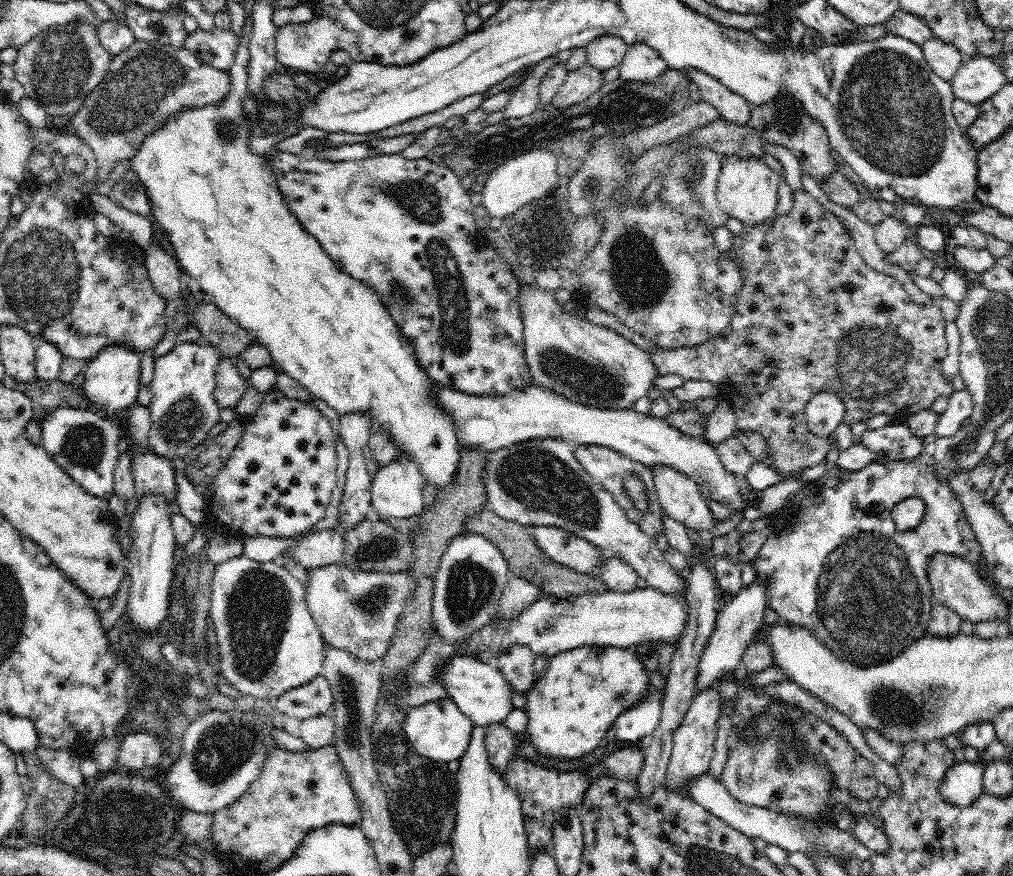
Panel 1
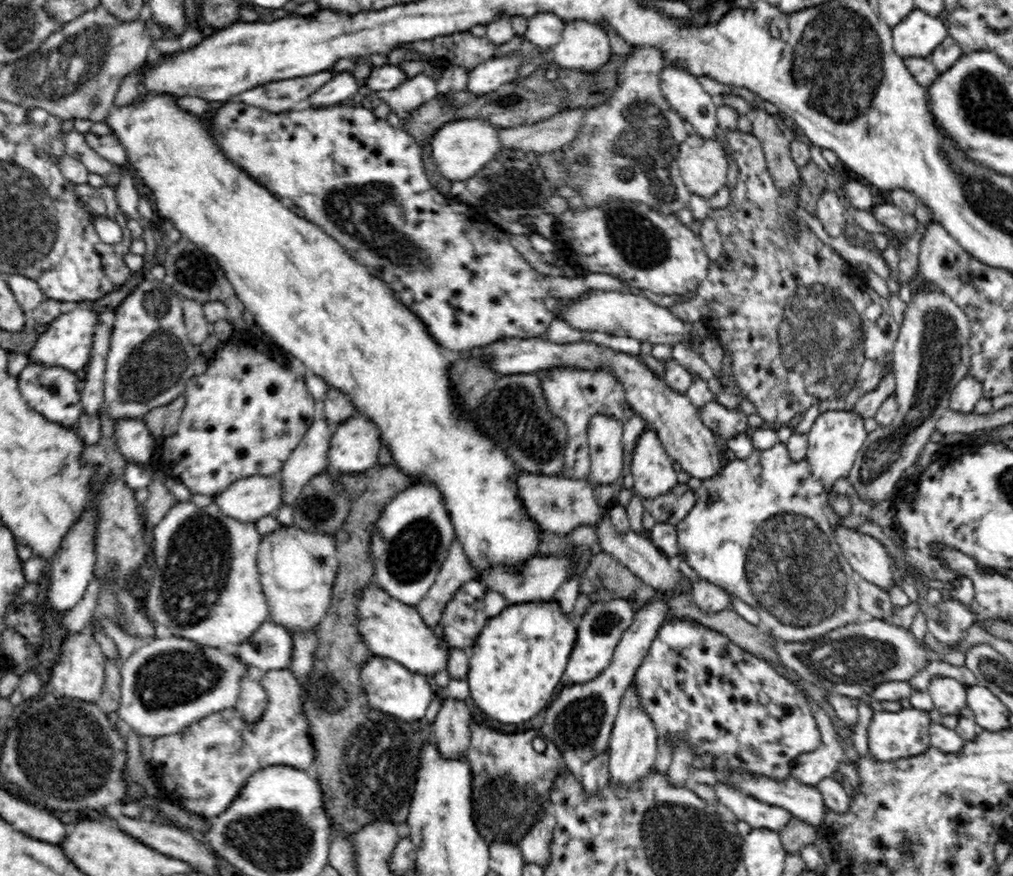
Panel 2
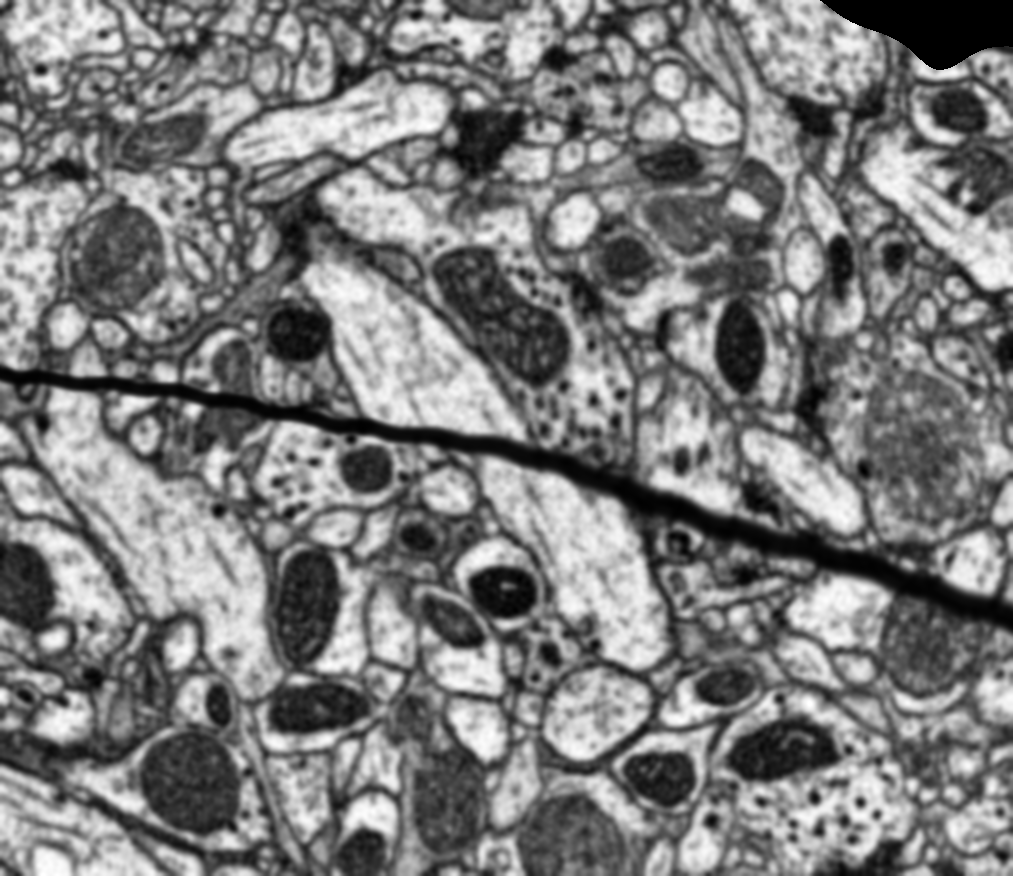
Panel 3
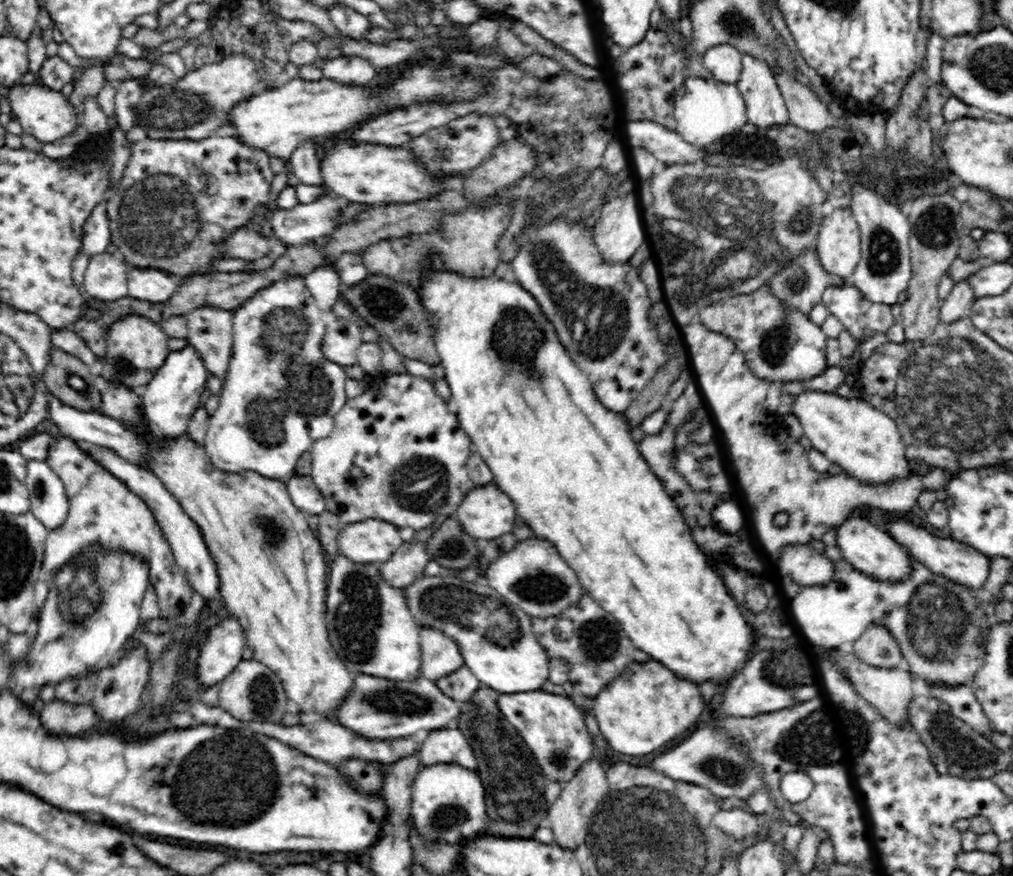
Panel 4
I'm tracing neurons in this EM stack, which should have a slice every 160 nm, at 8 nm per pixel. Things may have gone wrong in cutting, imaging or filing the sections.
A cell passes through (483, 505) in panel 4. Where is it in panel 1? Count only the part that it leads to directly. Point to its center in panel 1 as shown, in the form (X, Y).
(399, 490)

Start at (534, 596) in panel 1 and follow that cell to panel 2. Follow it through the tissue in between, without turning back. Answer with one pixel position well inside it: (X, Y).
(456, 569)

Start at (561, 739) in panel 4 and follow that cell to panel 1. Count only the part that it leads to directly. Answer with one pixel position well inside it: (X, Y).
(441, 731)

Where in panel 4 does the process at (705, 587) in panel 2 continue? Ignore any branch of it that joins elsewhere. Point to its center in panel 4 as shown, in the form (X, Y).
(876, 646)

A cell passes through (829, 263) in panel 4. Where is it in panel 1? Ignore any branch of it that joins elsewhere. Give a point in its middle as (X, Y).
(747, 189)

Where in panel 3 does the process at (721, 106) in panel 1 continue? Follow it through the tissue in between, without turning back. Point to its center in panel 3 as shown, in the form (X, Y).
(844, 305)

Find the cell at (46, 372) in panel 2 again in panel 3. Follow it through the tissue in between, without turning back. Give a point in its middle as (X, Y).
(146, 435)

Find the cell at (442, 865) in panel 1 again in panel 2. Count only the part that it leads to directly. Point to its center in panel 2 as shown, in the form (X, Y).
(376, 843)

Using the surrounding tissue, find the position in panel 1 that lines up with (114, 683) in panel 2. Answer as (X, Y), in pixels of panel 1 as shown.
(184, 748)

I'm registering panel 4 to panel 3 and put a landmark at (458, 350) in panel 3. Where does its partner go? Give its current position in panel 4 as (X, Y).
(529, 321)

